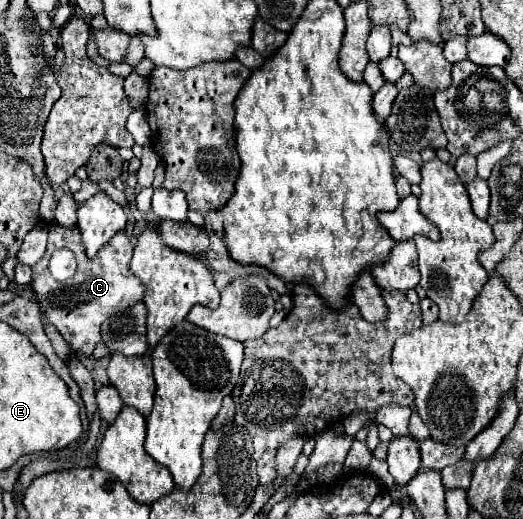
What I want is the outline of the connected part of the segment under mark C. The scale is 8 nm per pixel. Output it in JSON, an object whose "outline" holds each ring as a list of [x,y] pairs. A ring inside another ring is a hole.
{"outline":[[[55,223],[49,229],[49,241],[47,251],[43,259],[33,267],[33,291],[37,293],[37,301],[41,307],[41,313],[47,321],[51,321],[57,331],[63,335],[63,339],[71,345],[75,353],[91,355],[95,345],[99,343],[99,329],[105,319],[115,315],[117,311],[123,311],[135,303],[139,303],[145,295],[143,283],[129,271],[129,261],[133,255],[133,247],[129,245],[129,239],[125,231],[119,231],[107,245],[101,247],[99,255],[95,259],[89,259],[83,251],[79,231],[77,227],[65,229],[55,227]],[[55,249],[71,249],[77,257],[77,273],[67,281],[57,281],[49,273],[47,265]]]}

